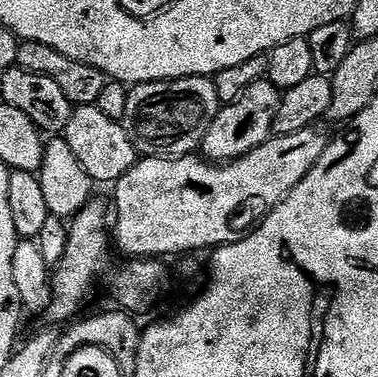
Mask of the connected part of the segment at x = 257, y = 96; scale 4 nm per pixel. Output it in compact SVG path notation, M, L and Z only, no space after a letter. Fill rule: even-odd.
M261 80L250 84L238 100L221 105L214 116L214 124L206 128L206 136L200 141L203 157L213 164L230 164L273 137L281 97L282 91L273 82Z

